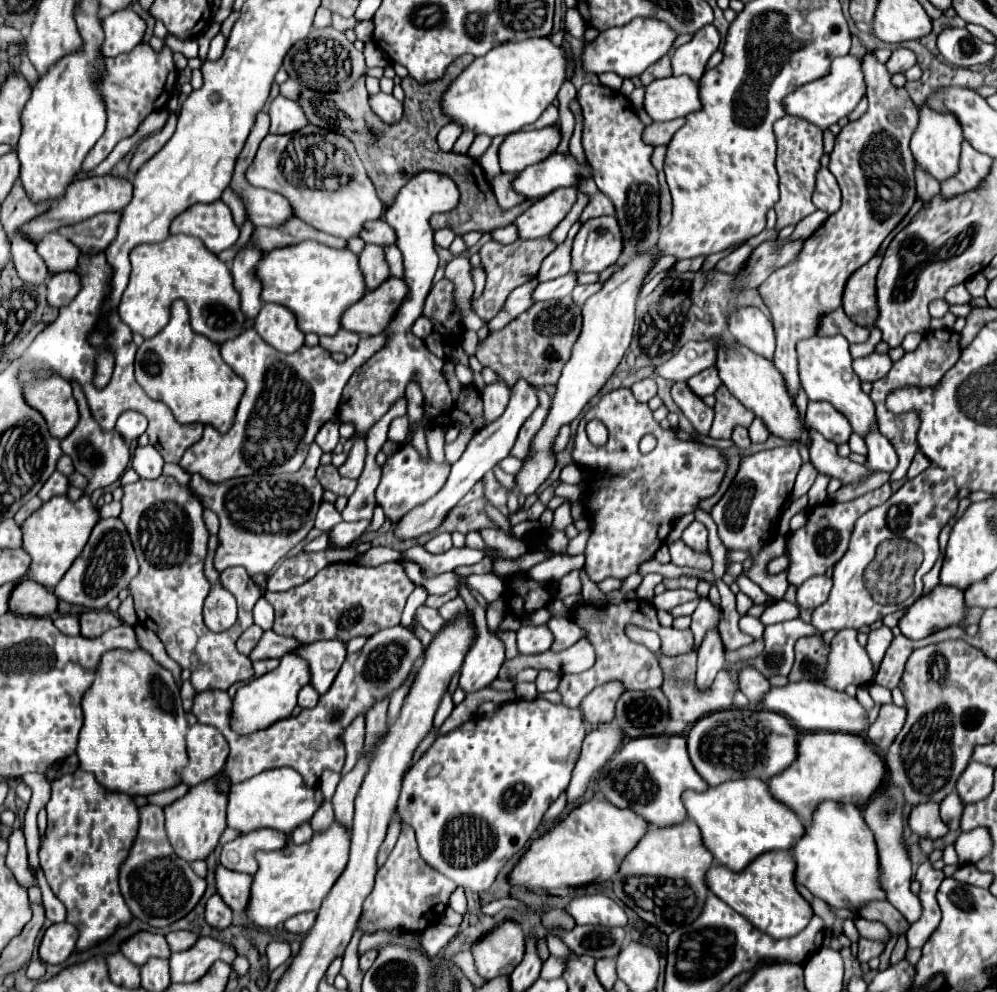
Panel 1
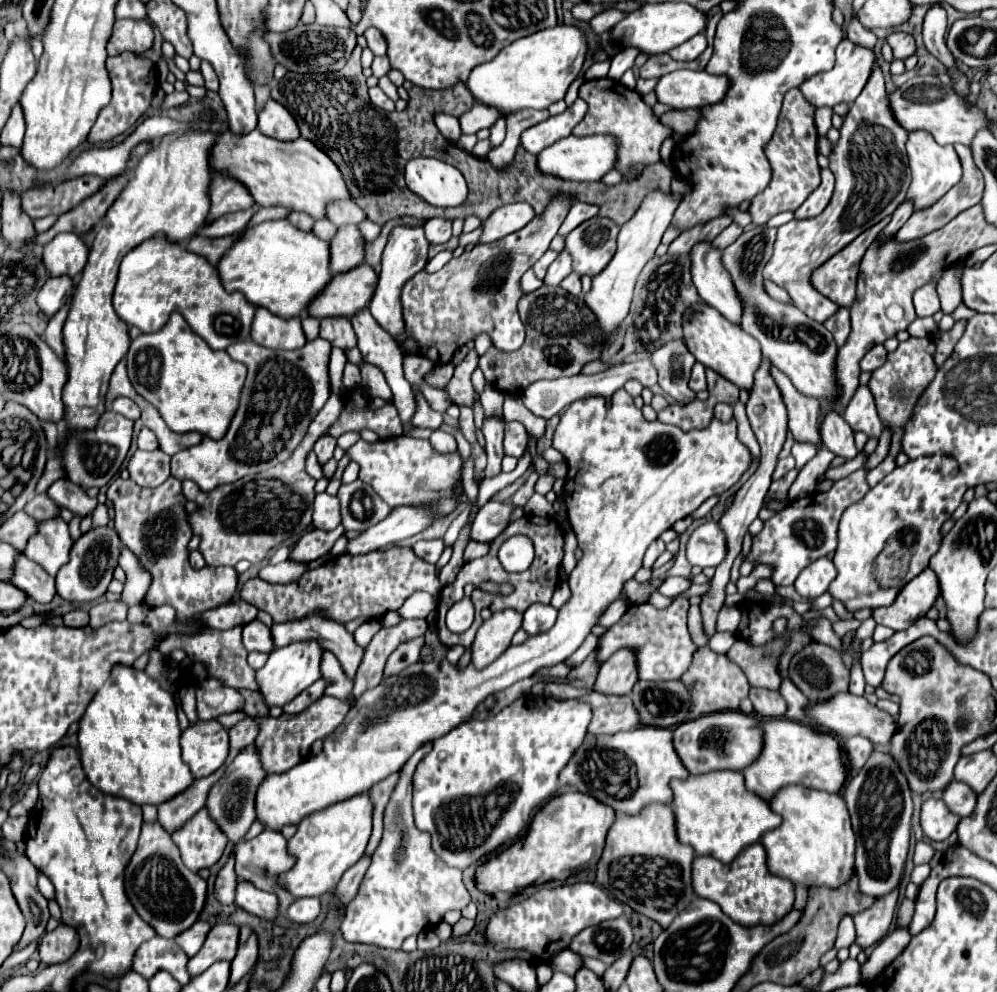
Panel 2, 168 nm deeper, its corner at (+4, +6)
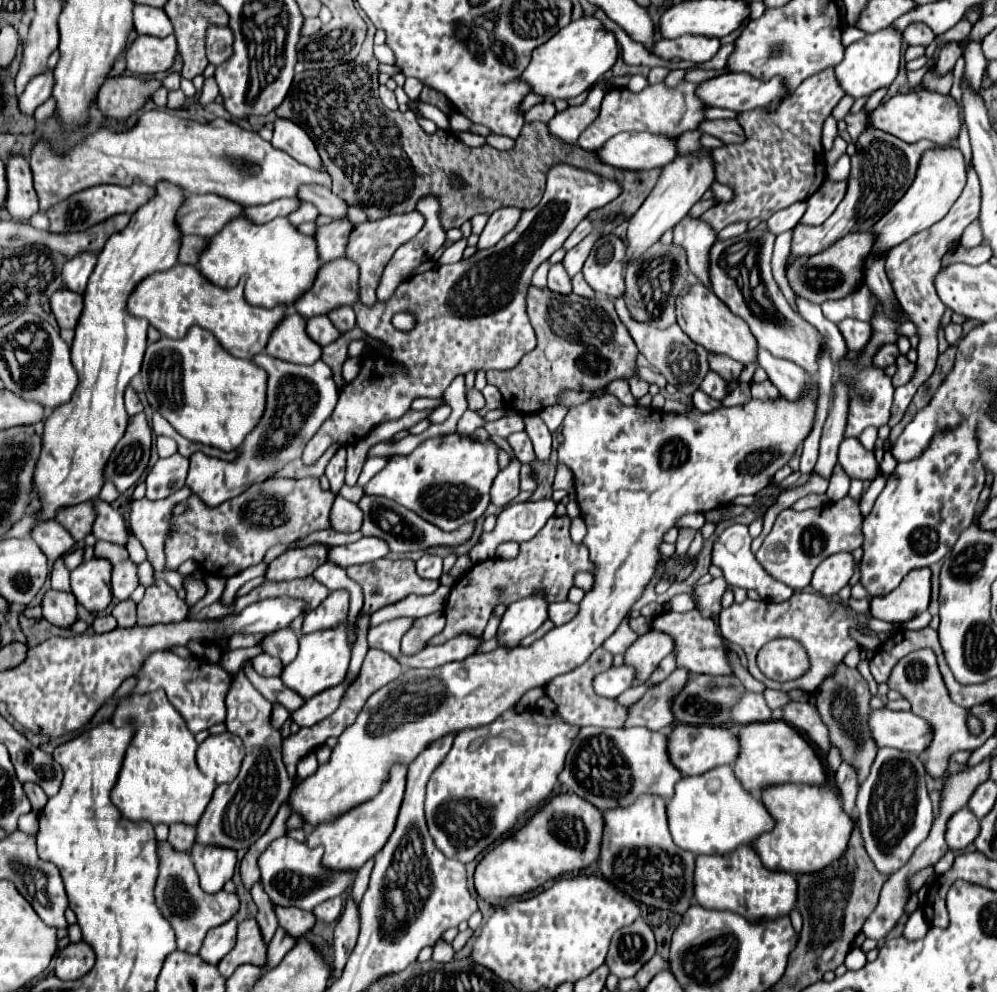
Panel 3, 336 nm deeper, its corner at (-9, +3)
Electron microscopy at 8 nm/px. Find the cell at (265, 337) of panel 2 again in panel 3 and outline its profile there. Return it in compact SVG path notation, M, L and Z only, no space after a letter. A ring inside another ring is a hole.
M289 311L273 331L265 353L289 363L313 365L321 357L321 347L305 333L305 319L297 311Z

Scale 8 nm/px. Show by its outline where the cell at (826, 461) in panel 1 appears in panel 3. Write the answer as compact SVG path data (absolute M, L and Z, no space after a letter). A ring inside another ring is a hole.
M765 349L757 351L757 363L767 371L769 381L779 389L783 397L797 399L807 383L815 383L815 379L809 377L799 365L787 359L777 359Z

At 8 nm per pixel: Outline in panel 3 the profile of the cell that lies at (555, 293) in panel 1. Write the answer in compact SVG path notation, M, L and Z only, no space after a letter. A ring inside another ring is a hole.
M593 229L579 245L575 245L571 251L567 251L567 255L565 255L565 259L563 259L563 265L565 265L565 269L567 269L567 273L569 273L571 277L581 271L581 267L583 267L587 255L589 255L589 251L593 249L595 241L597 241L601 235L603 235L601 231Z

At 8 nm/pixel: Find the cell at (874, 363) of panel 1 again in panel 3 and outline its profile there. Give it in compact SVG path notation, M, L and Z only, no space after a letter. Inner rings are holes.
M885 343L877 349L877 353L873 355L873 365L879 369L885 369L887 365L893 365L895 359L899 357L899 349L895 343Z

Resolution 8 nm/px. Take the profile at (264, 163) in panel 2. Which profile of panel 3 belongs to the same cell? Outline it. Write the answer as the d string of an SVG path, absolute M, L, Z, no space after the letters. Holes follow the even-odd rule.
M147 111L137 119L133 129L129 131L111 131L107 127L99 127L95 133L87 135L83 141L73 145L65 155L59 155L57 151L51 149L49 141L41 139L31 149L31 171L41 213L45 213L49 207L63 201L65 197L79 193L81 189L89 189L103 183L129 187L135 181L141 181L145 185L157 185L159 181L169 181L173 185L183 187L187 193L215 193L243 207L269 203L281 197L295 197L299 185L303 183L319 183L325 187L331 185L327 169L315 171L293 161L293 157L273 149L271 143L263 141L257 133L249 129L241 129L237 123L215 119L203 125L185 117L177 117L169 111Z

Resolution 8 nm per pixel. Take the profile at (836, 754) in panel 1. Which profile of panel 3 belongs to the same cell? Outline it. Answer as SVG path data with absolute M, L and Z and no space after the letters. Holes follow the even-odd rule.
M763 721L763 723L749 723L737 727L739 739L739 755L733 763L733 775L739 779L743 789L751 795L759 797L761 789L767 785L779 783L811 783L811 785L825 785L827 775L817 757L815 749L799 735L789 723L785 721Z

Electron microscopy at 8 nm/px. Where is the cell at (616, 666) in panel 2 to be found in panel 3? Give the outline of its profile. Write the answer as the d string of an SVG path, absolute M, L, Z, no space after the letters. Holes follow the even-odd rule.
M651 629L649 633L641 635L625 653L625 663L637 669L633 687L645 683L649 675L655 671L655 667L661 663L665 655L669 655L675 649L673 637L669 633L661 633Z

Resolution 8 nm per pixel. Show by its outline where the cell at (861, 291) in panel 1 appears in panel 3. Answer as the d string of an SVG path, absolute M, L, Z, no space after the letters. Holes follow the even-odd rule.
M847 233L837 239L829 249L813 257L789 257L787 281L795 295L821 305L829 299L843 299L863 283L865 257L869 255L869 233Z

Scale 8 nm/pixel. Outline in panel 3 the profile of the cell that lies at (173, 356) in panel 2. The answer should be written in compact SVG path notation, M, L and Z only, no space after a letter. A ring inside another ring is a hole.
M193 327L183 339L161 337L145 351L141 367L149 405L189 441L235 451L257 427L267 405L267 373L249 359L227 353L213 333Z

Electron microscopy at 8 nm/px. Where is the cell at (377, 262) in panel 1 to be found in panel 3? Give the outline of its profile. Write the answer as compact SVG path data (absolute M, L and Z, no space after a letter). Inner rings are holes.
M331 221L329 225L321 225L315 229L313 239L317 241L317 253L321 263L345 257L345 241L351 229L353 229L351 221Z

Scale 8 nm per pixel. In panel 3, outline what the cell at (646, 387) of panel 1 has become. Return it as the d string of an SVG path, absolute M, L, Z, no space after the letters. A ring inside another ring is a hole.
M631 377L631 379L629 379L629 387L631 387L631 393L633 393L635 399L641 399L641 397L647 395L647 391L649 391L649 383L643 381L641 377Z

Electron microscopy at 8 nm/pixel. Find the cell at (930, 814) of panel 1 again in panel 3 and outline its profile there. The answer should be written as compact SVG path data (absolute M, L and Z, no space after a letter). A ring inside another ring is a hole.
M969 807L957 811L947 825L947 845L951 851L959 851L965 849L967 845L971 845L975 841L975 837L979 835L981 825L979 819L973 815L973 811Z

